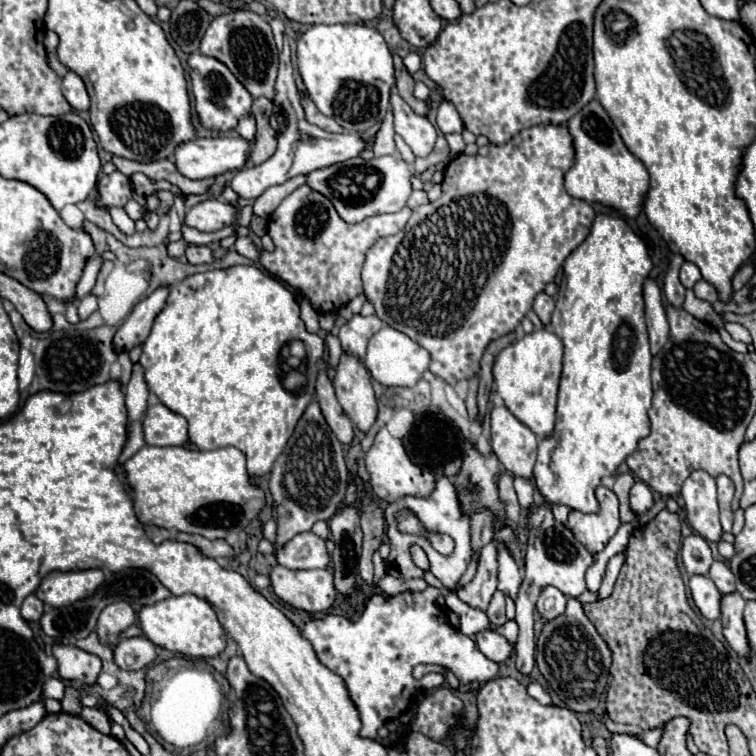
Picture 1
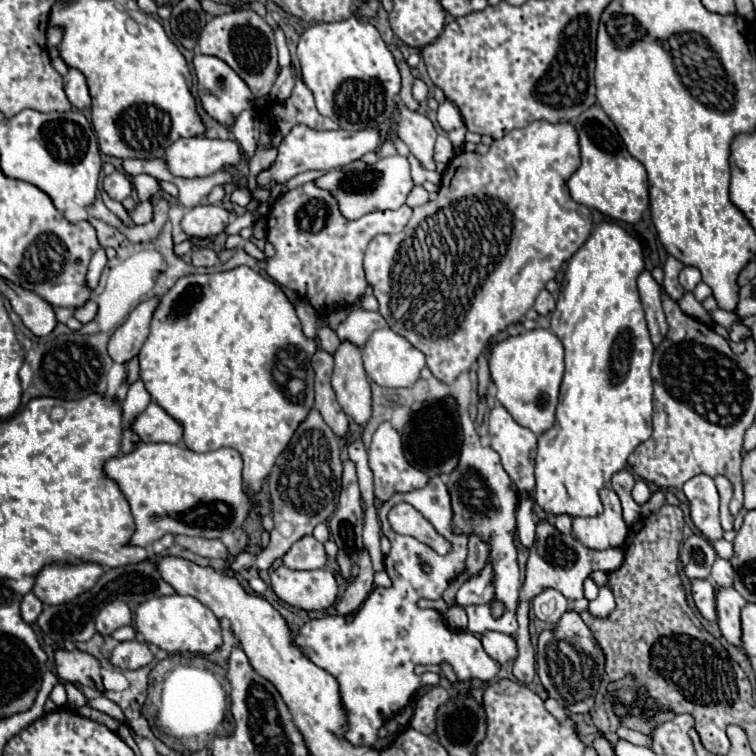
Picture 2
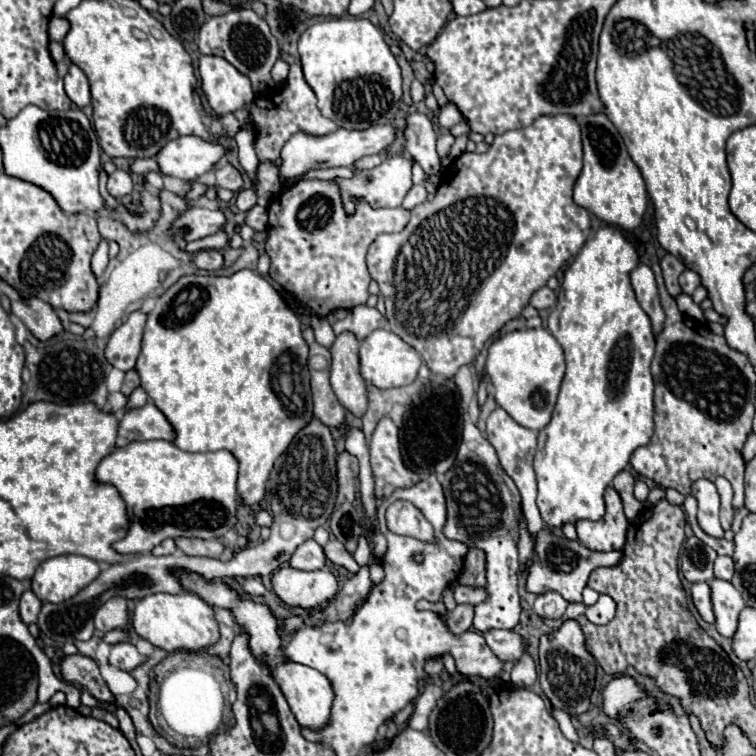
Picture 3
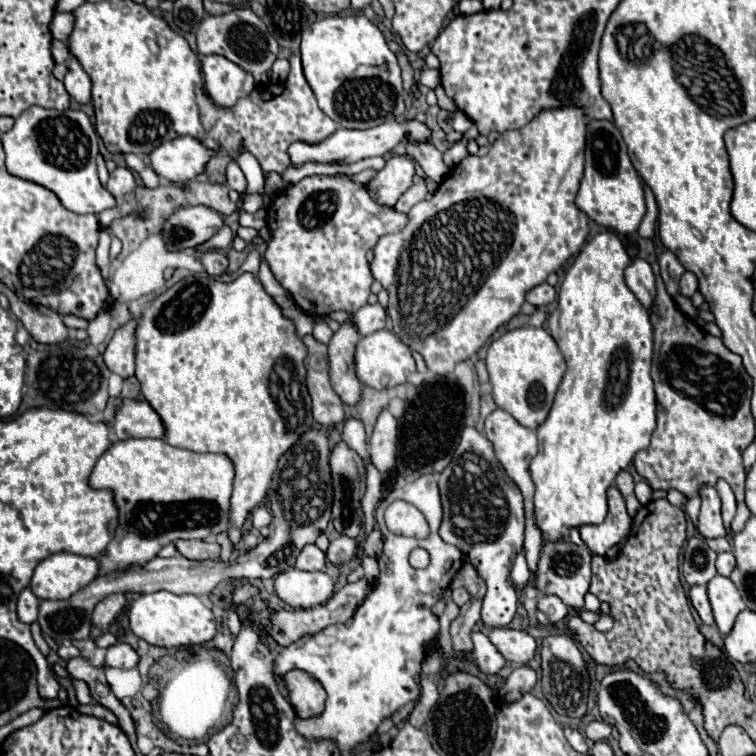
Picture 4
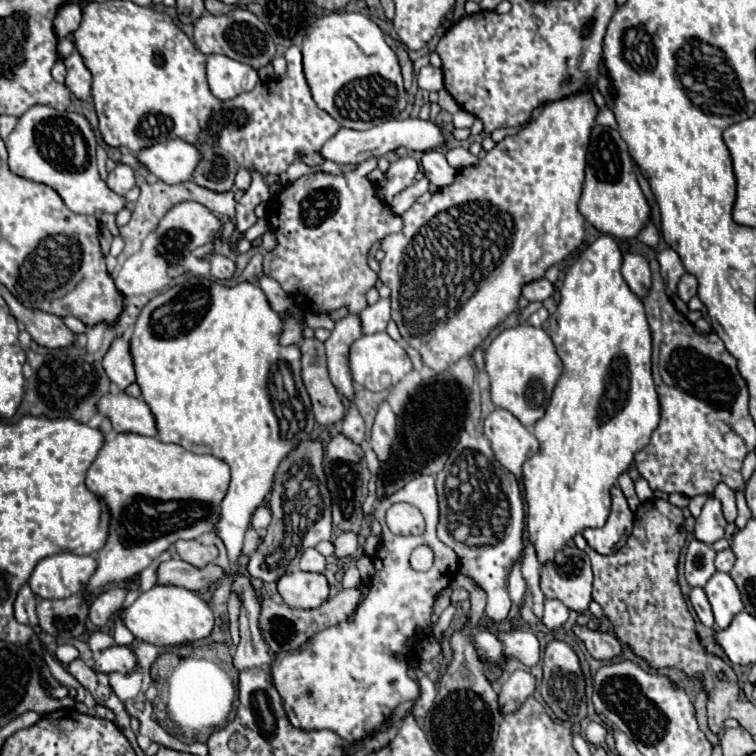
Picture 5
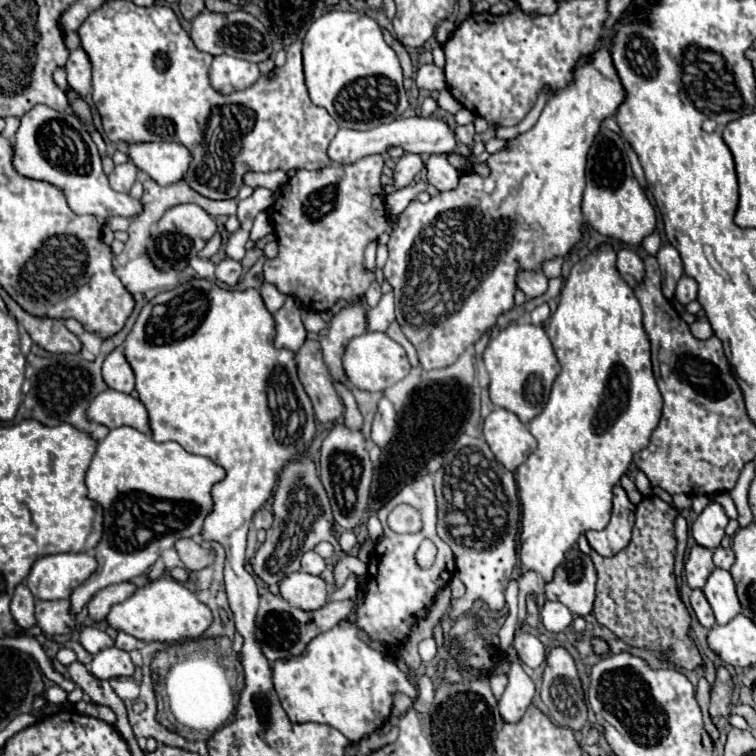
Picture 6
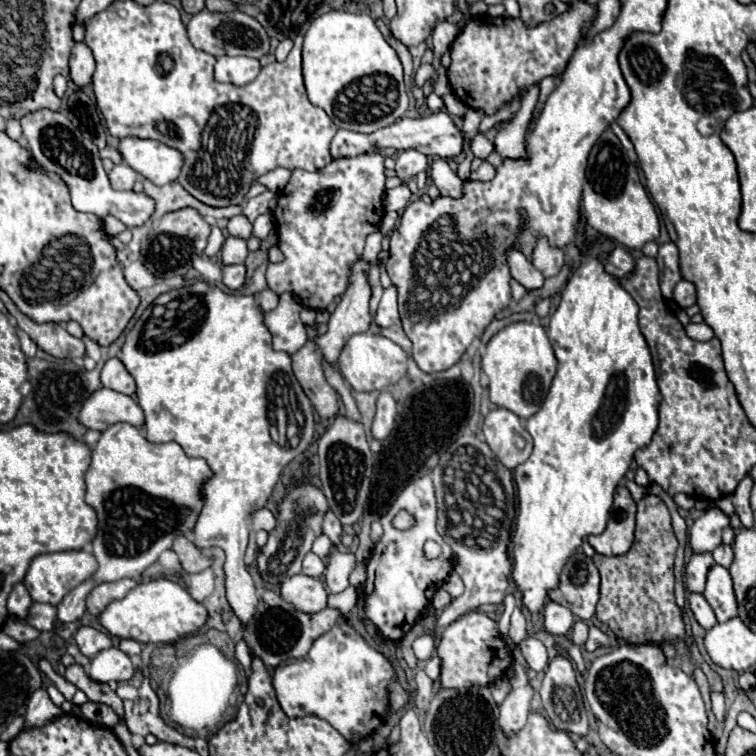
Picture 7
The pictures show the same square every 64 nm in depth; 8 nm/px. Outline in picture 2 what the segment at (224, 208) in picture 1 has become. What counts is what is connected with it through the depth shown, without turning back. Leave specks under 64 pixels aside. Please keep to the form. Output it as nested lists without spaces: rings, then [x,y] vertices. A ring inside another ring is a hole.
[[[194,206],[180,222],[186,236],[212,238],[228,226],[228,212],[222,206]]]

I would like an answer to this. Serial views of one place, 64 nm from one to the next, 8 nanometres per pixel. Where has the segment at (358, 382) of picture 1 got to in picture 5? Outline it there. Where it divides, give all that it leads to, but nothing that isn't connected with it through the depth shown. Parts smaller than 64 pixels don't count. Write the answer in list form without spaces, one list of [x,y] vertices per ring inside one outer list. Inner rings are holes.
[[[348,314],[336,322],[330,338],[324,342],[326,358],[328,358],[328,372],[332,384],[342,392],[348,400],[354,396],[354,382],[348,372],[348,348],[352,340],[362,336],[362,322],[358,314]]]

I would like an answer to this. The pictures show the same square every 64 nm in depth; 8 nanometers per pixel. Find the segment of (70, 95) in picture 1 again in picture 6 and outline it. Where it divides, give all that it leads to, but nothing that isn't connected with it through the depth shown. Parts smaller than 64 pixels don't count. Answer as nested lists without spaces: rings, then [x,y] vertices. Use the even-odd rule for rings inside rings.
[[[76,48],[70,52],[70,58],[66,62],[68,72],[68,84],[80,94],[86,96],[90,92],[90,78],[92,78],[92,62],[84,48]]]

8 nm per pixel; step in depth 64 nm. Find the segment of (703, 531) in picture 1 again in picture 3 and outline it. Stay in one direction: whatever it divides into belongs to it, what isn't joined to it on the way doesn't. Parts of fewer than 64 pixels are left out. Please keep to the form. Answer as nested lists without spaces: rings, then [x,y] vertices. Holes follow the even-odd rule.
[[[698,480],[692,484],[692,494],[698,500],[698,524],[700,528],[714,538],[722,538],[724,530],[720,526],[718,508],[720,508],[720,496],[716,492],[716,486],[710,480]]]

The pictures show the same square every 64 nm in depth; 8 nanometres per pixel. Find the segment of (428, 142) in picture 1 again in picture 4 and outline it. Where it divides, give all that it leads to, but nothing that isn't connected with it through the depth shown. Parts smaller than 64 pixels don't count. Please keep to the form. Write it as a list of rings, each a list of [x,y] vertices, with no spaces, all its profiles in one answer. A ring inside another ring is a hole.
[[[408,144],[408,154],[420,164],[424,174],[440,184],[450,174],[450,168],[442,160],[442,152],[434,148],[434,144]]]

